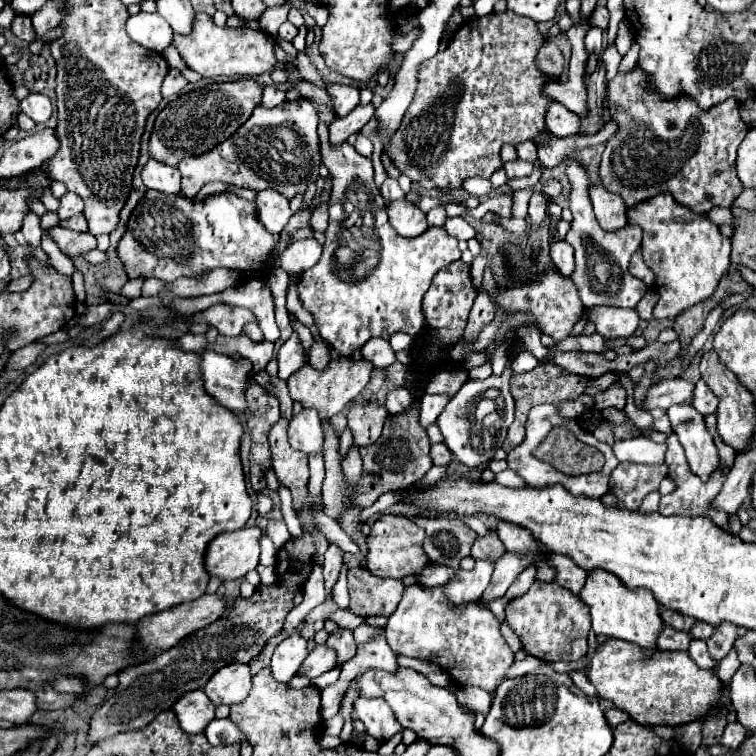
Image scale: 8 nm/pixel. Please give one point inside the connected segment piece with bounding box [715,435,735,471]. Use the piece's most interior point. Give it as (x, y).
(727, 454)

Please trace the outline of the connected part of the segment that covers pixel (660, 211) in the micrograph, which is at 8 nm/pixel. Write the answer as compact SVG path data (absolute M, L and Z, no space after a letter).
M661 193L627 209L627 223L643 229L643 261L655 273L659 301L653 309L655 319L673 319L683 309L705 301L713 295L719 279L729 267L729 237L721 235L705 213L693 213L679 205L671 193Z

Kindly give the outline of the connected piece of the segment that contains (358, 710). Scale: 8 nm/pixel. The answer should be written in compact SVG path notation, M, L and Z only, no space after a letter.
M359 697L353 703L353 713L367 727L367 733L375 737L379 743L385 743L403 727L397 723L393 709L382 698Z

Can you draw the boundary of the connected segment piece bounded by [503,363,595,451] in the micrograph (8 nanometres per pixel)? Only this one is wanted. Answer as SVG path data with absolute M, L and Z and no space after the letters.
M539 363L535 369L511 377L511 393L513 393L513 397L515 397L517 411L515 411L515 421L511 423L509 433L507 433L507 439L505 439L505 443L503 443L503 449L505 449L505 451L515 449L515 447L523 441L523 437L525 437L525 423L527 423L527 415L529 415L529 409L531 409L531 407L541 405L541 403L559 403L559 401L565 401L565 399L577 399L579 395L585 393L589 381L595 379L595 377L585 377L585 375L567 373L567 371L563 371L559 365L555 365L555 363Z

